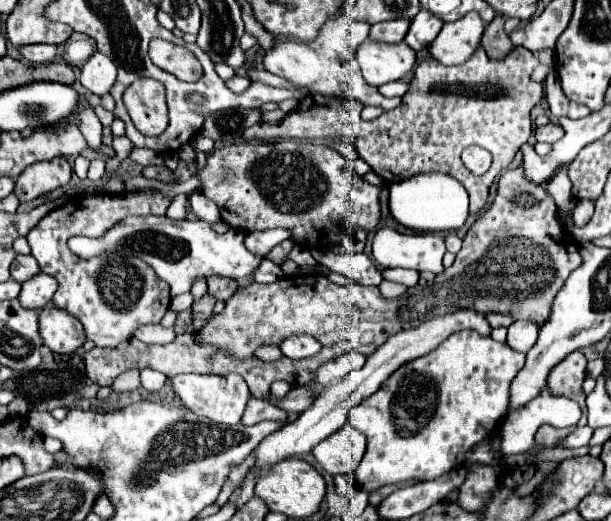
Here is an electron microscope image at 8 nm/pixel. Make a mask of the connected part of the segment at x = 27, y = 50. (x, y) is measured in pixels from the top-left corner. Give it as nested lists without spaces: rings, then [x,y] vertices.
[[[29,44],[29,46],[19,48],[19,52],[25,56],[25,60],[29,60],[33,64],[47,64],[47,62],[53,62],[53,58],[57,56],[57,46]]]

